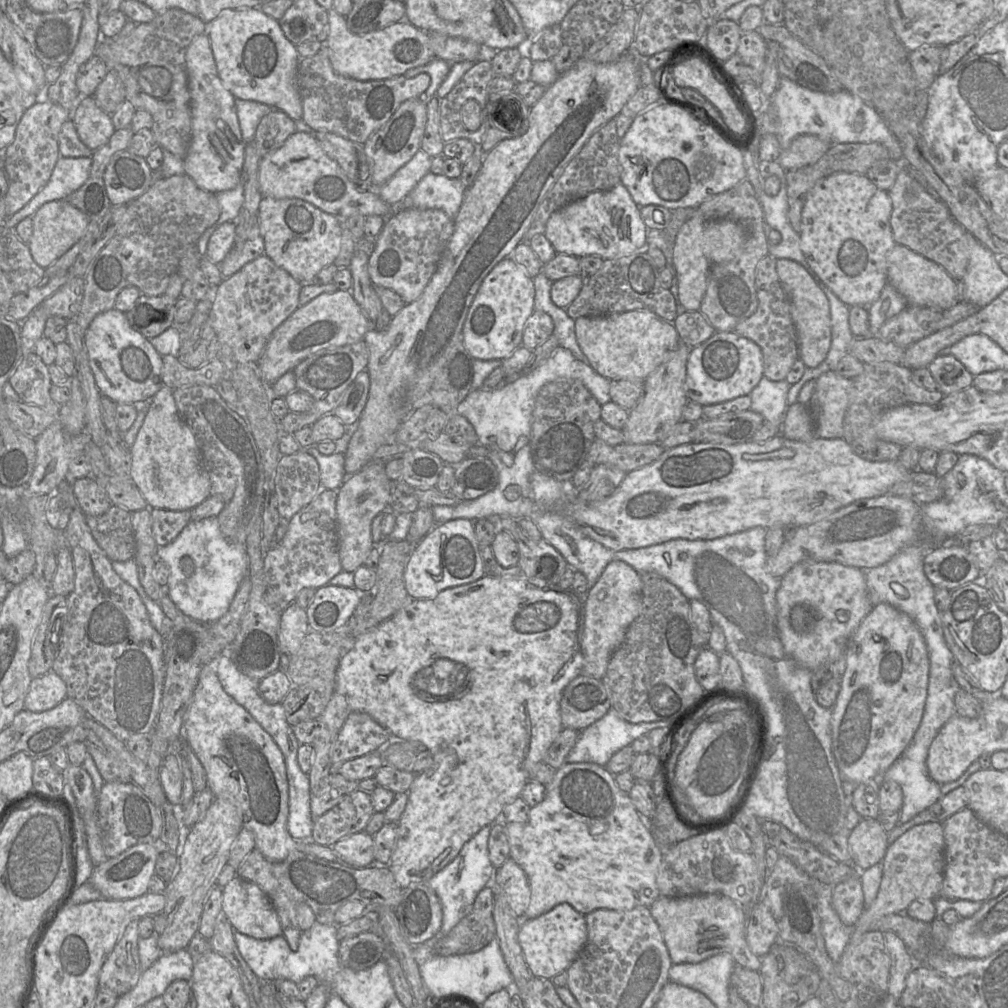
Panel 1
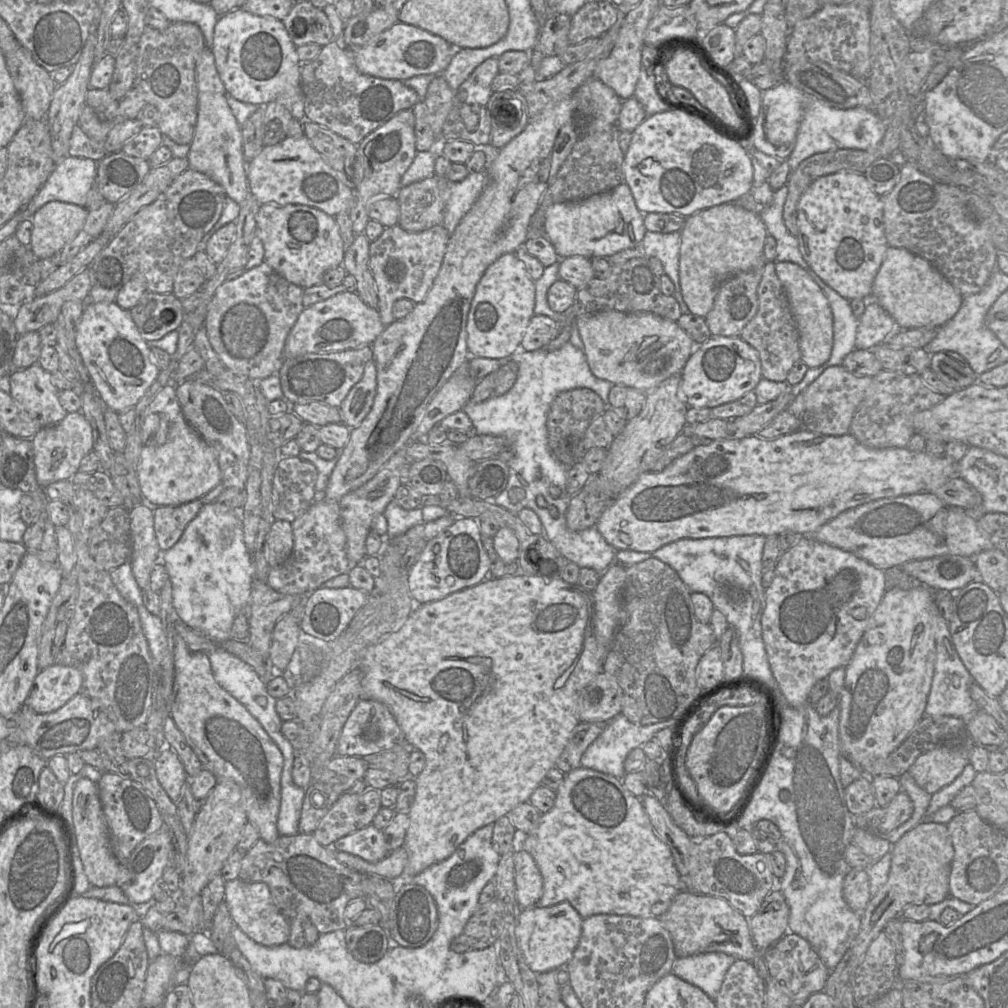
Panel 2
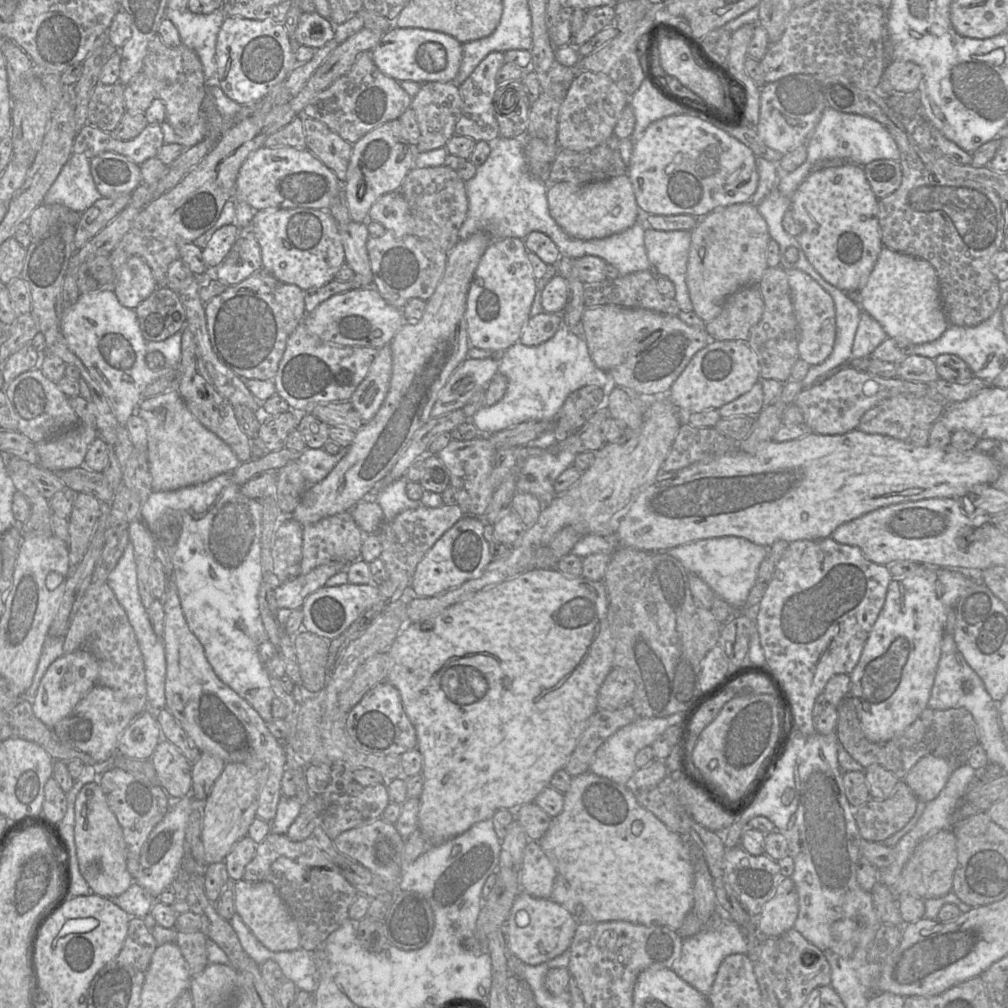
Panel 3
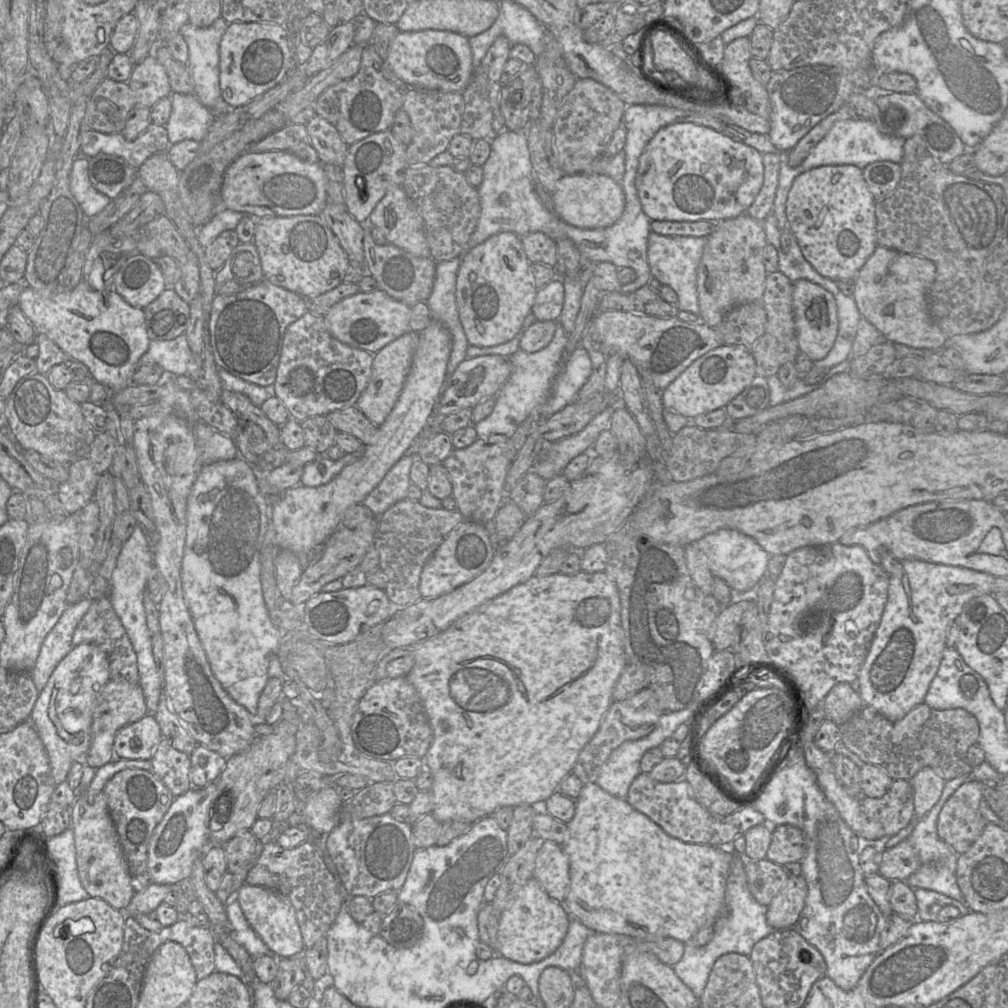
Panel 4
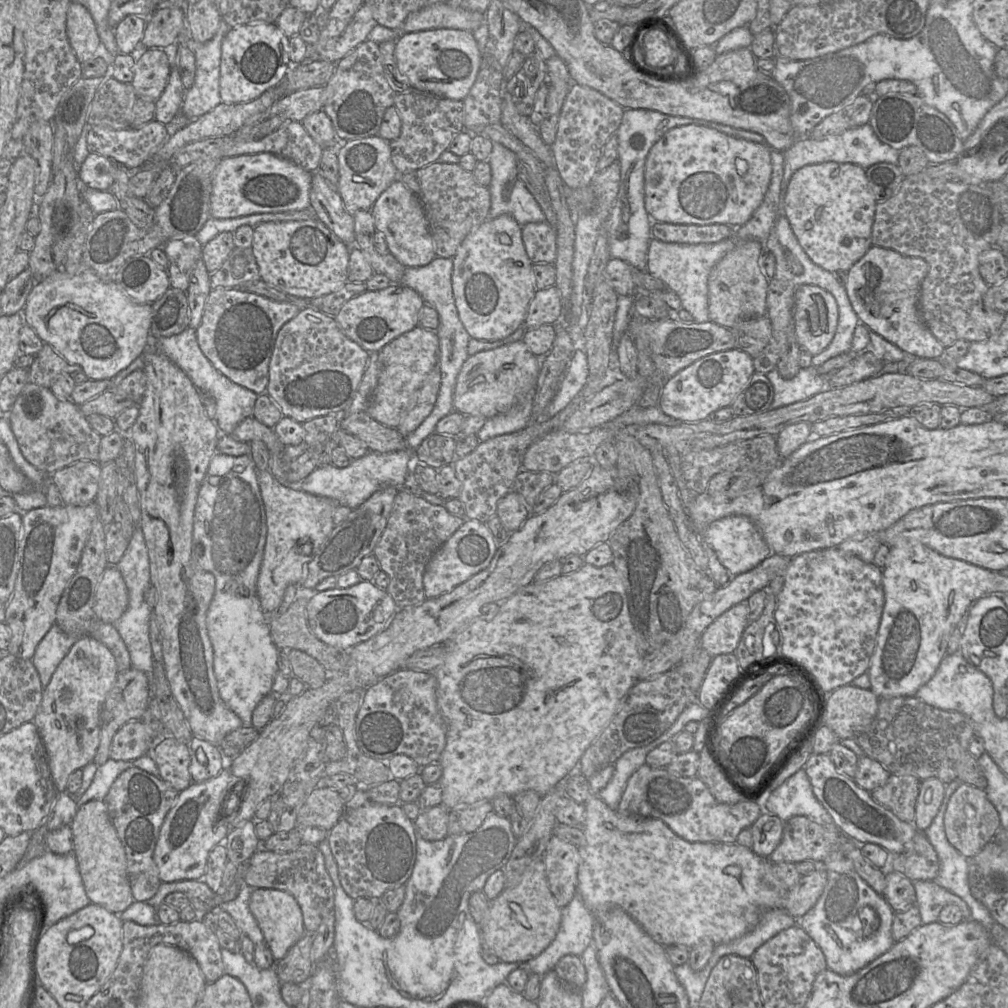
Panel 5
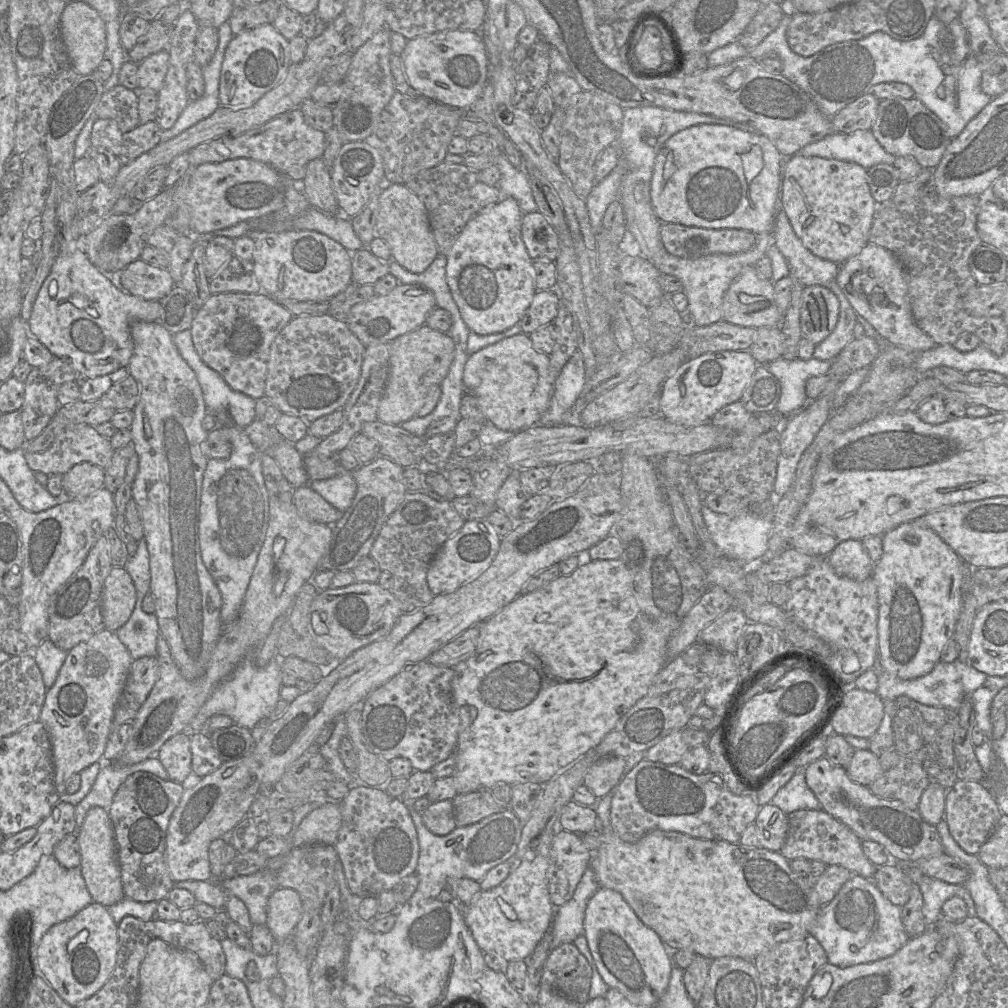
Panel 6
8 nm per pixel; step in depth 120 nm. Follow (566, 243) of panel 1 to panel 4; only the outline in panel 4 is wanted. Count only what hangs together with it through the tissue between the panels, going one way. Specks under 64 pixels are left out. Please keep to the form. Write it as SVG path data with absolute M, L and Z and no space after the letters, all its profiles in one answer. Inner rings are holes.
M563 174L551 197L554 213L564 222L581 229L599 229L613 225L621 217L625 206L620 183L606 174Z

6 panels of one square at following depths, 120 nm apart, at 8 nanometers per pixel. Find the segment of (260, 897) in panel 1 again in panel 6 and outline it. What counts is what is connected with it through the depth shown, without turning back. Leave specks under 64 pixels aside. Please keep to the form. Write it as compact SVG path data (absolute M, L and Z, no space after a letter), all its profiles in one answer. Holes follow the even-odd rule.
M278 888L268 900L265 925L276 945L292 935L302 915L299 894L290 888Z

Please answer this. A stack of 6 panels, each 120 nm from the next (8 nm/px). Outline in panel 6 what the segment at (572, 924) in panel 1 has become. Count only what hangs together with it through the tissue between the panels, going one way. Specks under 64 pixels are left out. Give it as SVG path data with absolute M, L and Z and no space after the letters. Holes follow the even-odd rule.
M554 834L543 836L533 860L522 860L498 886L480 891L467 906L464 920L478 947L506 961L525 960L550 929L555 910L549 896L547 869Z

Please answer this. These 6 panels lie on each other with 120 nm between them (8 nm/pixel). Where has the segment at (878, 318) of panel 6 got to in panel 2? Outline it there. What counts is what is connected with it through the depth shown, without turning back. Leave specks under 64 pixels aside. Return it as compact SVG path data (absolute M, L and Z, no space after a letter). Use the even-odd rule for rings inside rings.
M888 246L882 264L874 278L870 299L876 301L895 321L897 328L941 327L960 309L961 294L926 259L905 248Z

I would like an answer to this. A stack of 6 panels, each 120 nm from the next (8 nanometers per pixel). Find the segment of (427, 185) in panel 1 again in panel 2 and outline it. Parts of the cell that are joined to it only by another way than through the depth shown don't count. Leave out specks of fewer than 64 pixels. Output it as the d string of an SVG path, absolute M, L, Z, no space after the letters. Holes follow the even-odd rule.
M487 171L469 173L458 183L449 183L450 195L445 205L443 225L452 234L471 209L488 182Z

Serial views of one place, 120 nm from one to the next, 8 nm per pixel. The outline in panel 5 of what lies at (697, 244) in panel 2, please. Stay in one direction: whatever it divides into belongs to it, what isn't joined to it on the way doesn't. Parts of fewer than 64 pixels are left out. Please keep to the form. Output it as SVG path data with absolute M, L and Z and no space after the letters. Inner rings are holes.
M756 240L739 241L713 267L708 278L709 320L726 328L733 328L744 319L767 315L767 290L769 279L760 267L764 244Z

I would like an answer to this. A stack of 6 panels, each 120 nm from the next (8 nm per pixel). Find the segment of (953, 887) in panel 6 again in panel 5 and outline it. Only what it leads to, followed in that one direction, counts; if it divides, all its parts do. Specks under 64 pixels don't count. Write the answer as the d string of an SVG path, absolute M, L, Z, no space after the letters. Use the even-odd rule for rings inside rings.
M918 880L913 882L913 885L922 924L938 922L941 910L947 905L958 906L964 919L971 918L967 904L959 896L939 886L933 880Z

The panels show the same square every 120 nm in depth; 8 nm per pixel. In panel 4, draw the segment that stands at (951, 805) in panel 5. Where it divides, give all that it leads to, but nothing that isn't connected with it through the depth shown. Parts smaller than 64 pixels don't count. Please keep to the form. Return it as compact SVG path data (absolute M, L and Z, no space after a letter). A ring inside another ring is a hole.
M969 779L945 802L937 821L937 832L958 855L969 850L988 823L979 811L983 798L981 781Z

